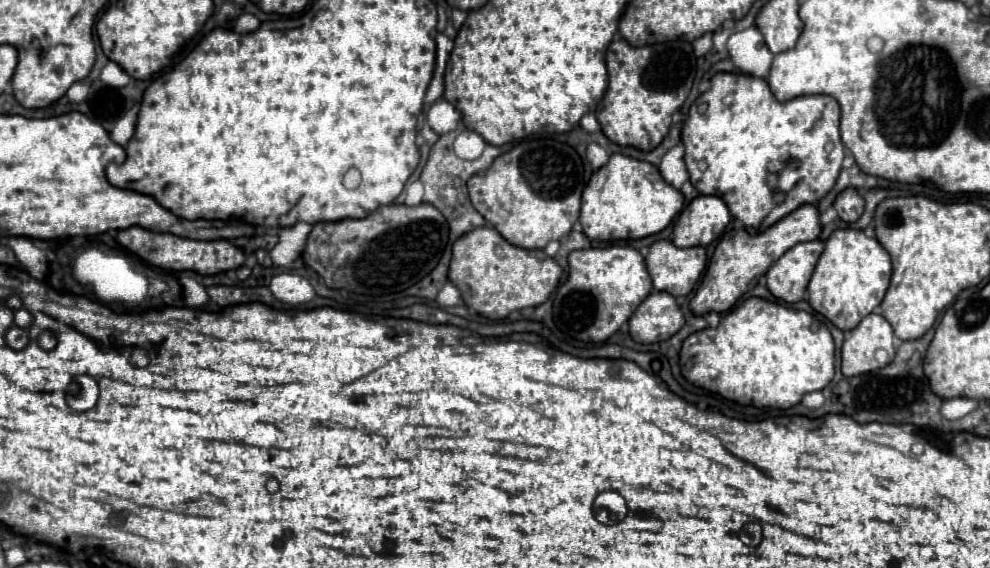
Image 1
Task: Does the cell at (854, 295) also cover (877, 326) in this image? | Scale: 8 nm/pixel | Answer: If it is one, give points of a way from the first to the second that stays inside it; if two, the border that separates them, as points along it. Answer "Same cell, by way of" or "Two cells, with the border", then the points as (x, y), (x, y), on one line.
Two cells, with the border (847, 333), (856, 328), (865, 316), (877, 311)

